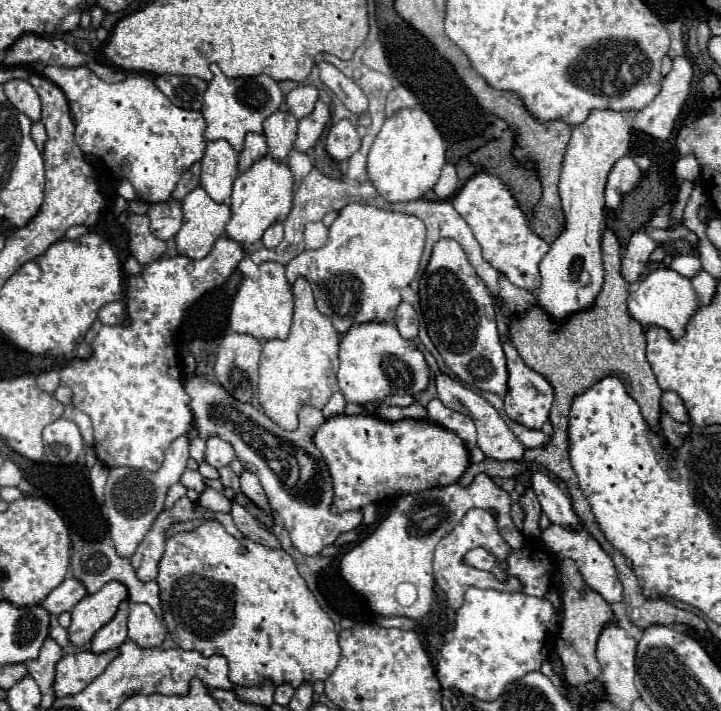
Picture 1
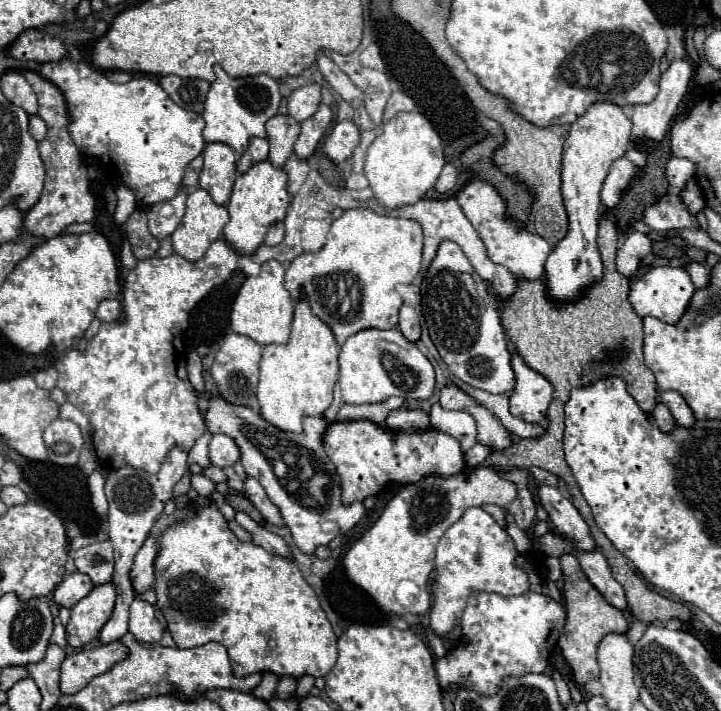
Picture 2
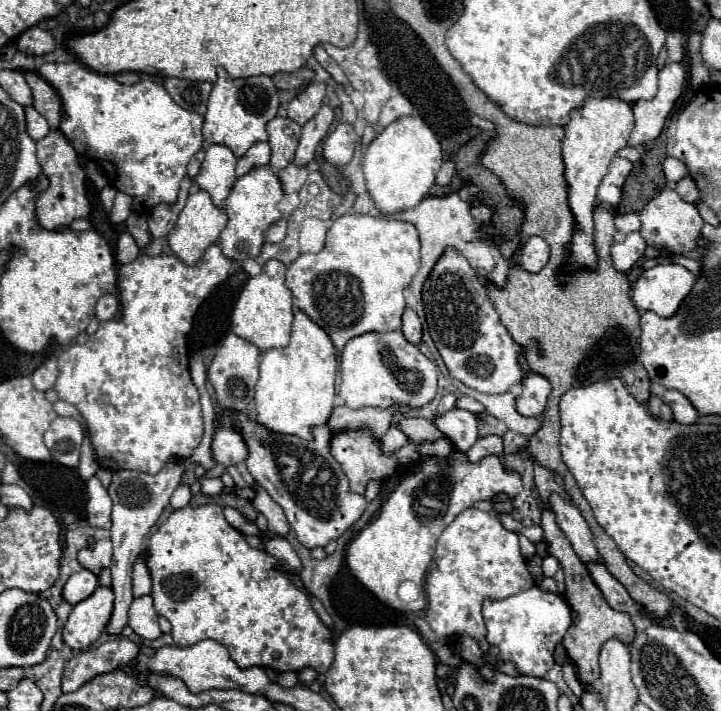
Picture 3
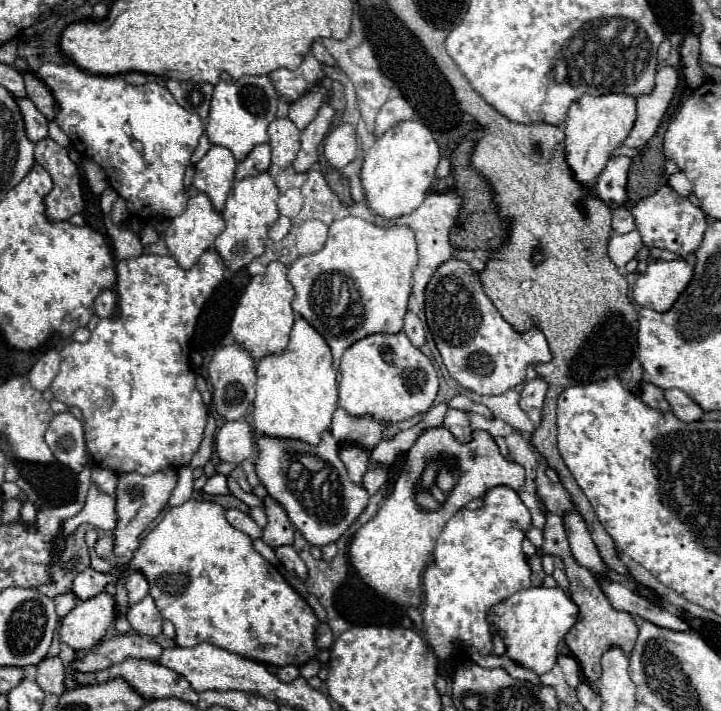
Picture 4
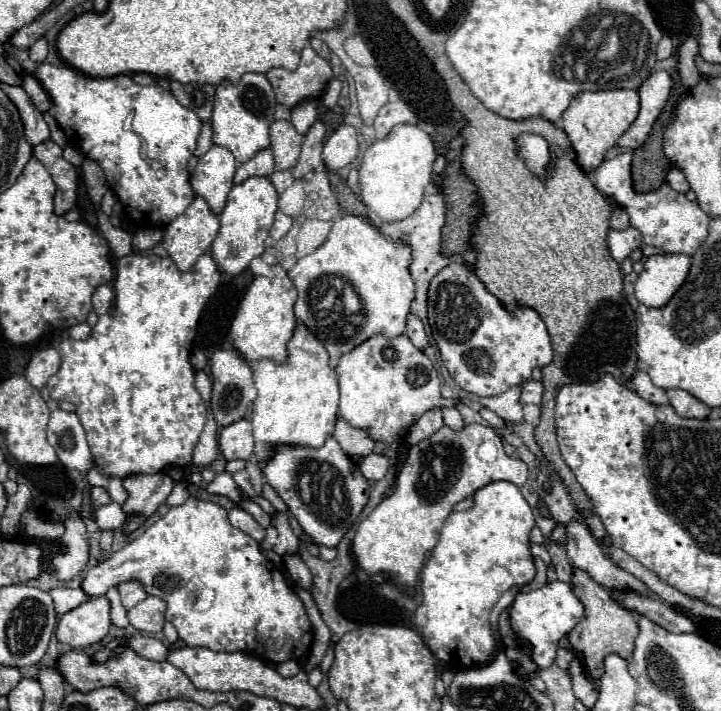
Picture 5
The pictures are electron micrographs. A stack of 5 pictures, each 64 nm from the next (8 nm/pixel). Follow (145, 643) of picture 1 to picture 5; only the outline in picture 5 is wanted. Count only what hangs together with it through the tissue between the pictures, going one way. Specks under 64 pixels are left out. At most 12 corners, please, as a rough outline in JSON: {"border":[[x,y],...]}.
{"border":[[148,596],[128,620],[146,634],[162,632],[166,602]]}

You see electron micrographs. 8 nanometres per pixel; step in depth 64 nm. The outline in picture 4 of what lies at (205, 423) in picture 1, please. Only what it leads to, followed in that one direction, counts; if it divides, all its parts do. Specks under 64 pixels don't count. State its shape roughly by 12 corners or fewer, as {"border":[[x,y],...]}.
{"border":[[330,432],[258,436],[256,472],[310,544],[366,508]]}

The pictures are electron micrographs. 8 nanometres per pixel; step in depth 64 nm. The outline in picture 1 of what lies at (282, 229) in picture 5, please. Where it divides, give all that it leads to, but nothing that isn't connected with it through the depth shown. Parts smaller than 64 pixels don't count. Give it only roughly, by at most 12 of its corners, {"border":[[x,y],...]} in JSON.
{"border":[[274,224],[266,230],[262,244],[276,248],[284,236],[282,224]]}

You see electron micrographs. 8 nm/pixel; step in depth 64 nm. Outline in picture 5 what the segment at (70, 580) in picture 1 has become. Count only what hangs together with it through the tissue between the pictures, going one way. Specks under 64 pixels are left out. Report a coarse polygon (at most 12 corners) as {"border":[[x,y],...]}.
{"border":[[188,498],[90,568],[188,646],[300,660],[312,624],[260,544]]}

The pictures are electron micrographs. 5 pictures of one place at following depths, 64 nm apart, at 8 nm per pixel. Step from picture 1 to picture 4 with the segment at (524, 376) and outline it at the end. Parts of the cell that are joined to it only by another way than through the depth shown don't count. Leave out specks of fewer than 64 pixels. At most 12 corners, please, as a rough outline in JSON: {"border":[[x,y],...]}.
{"border":[[542,378],[526,382],[520,408],[542,408],[548,384]]}

